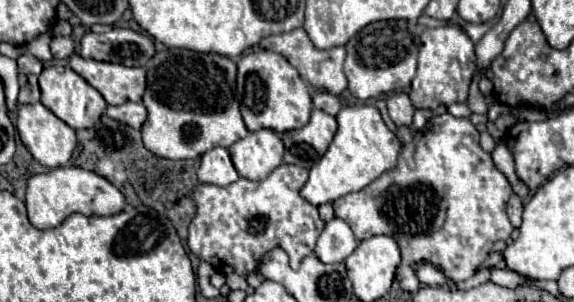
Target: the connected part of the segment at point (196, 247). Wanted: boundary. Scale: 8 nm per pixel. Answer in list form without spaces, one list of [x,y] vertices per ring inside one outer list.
[[[281,164],[277,166],[265,180],[253,182],[247,178],[239,178],[237,182],[219,188],[213,184],[199,184],[193,190],[193,202],[195,202],[195,218],[189,224],[189,238],[187,246],[189,250],[203,262],[209,262],[219,274],[231,274],[237,272],[239,276],[247,276],[257,270],[257,264],[263,256],[267,256],[273,248],[283,248],[289,254],[291,266],[299,268],[301,260],[309,256],[315,248],[317,236],[321,234],[321,228],[325,228],[325,222],[319,218],[319,212],[313,204],[309,204],[305,198],[301,198],[299,190],[309,178],[309,170],[293,164]]]

